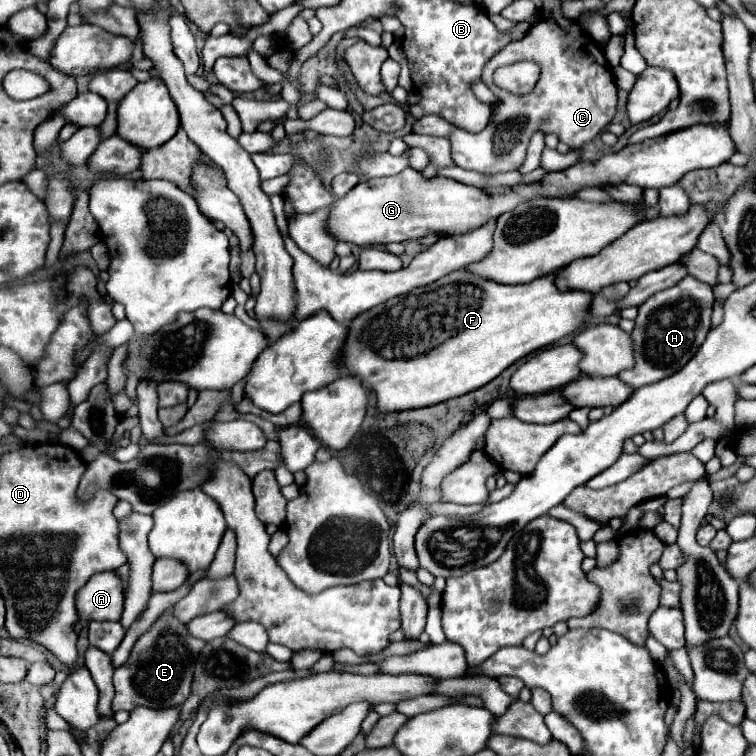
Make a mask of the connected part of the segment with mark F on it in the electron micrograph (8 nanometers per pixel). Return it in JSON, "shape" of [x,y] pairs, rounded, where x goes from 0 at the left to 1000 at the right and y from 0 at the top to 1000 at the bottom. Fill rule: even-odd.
{"shape":[[[608,354],[577,370],[574,376],[550,381],[534,392],[524,392],[471,418],[463,426],[452,481],[463,497],[474,497],[497,519],[503,545],[558,540],[611,524],[646,508],[683,476],[733,455],[778,429],[778,402],[783,402],[786,389],[772,384],[741,386],[733,370],[735,360],[709,368],[698,376],[675,378],[640,370],[616,354]]]}

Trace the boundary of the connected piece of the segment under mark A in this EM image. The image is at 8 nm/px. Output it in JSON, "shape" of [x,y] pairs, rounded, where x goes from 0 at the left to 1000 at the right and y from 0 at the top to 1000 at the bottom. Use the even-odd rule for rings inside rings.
{"shape":[[[135,757],[122,762],[101,788],[101,804],[106,817],[111,820],[159,820],[159,810],[164,807],[164,775],[161,765],[153,757]]]}

